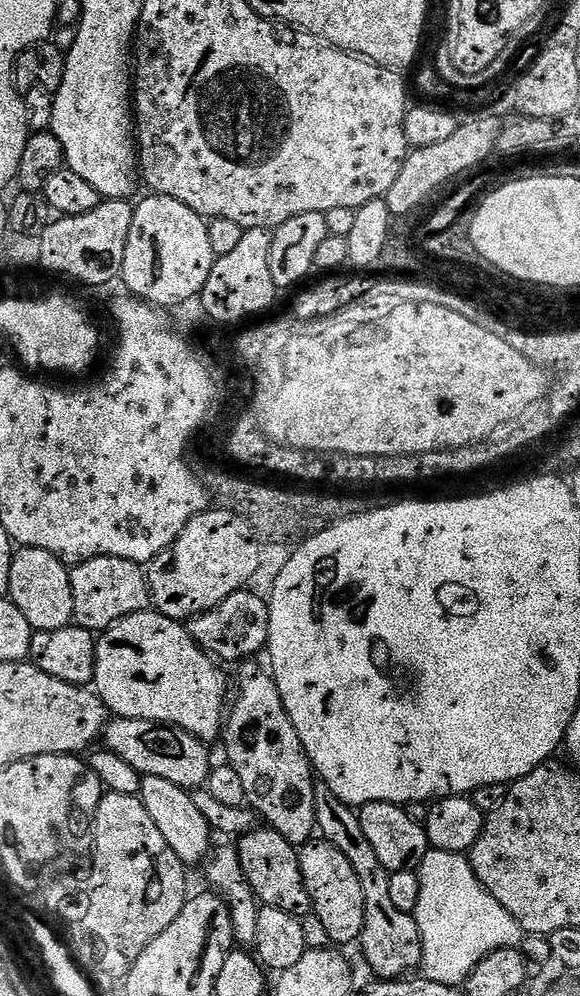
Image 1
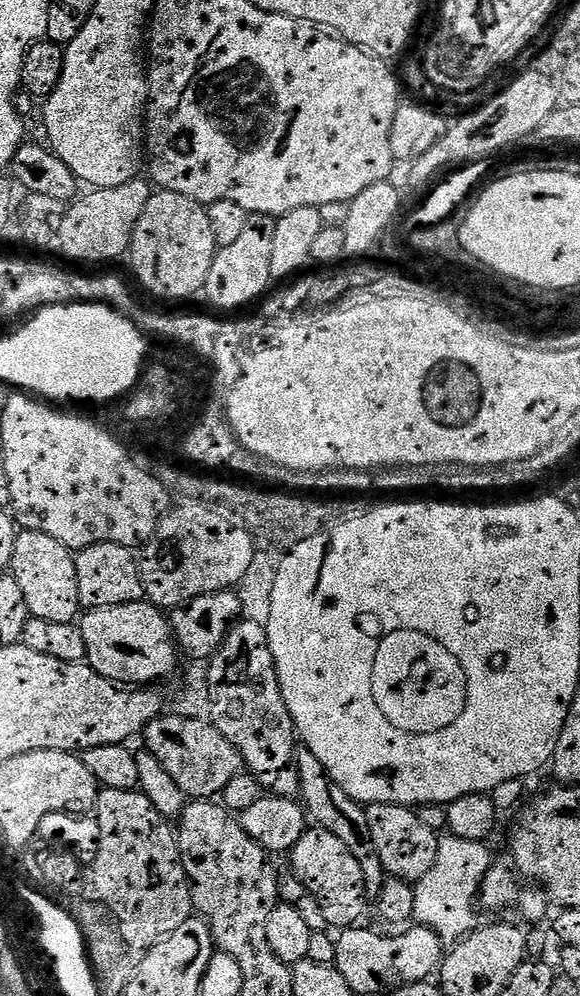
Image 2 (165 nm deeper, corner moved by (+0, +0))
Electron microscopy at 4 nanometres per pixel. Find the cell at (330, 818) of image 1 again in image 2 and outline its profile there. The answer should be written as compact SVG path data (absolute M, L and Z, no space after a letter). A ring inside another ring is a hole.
M307 750L297 751L296 765L300 771L300 796L306 805L306 811L319 827L326 829L330 834L338 834L342 842L346 842L346 850L358 858L364 875L364 885L369 893L379 893L386 879L386 873L378 854L374 850L374 842L370 838L370 822L365 805L352 800L342 786L338 786L328 776L327 770L314 758L314 754Z

